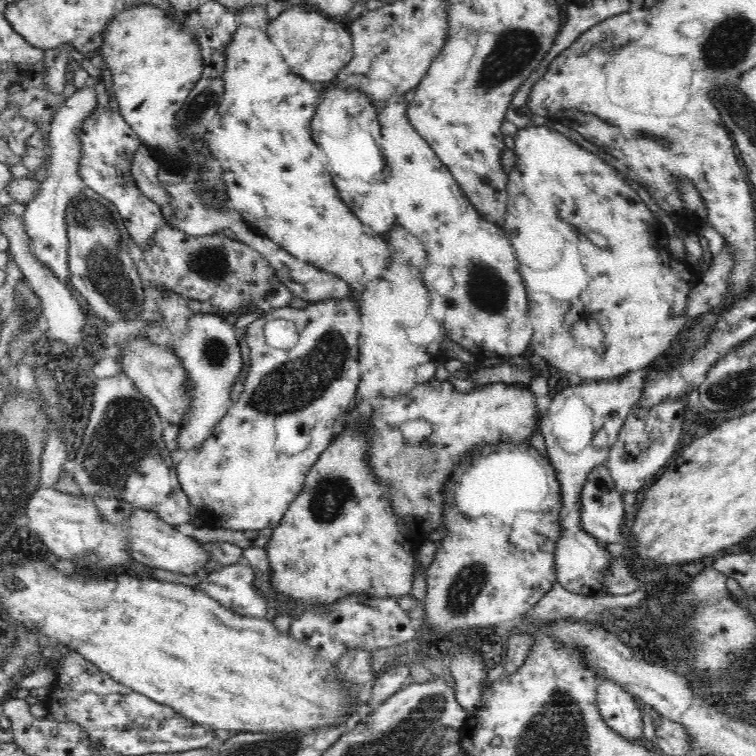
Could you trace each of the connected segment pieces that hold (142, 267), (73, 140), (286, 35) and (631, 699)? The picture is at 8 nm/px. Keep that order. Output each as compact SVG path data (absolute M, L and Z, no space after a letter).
M164 223L156 228L152 236L152 244L148 250L142 250L143 261L139 262L139 277L144 287L170 290L188 300L199 300L201 303L209 300L219 314L234 312L242 307L250 308L264 306L264 299L272 291L270 274L275 270L269 262L253 248L240 241L226 237L221 232L206 234L206 236L188 236L183 230L172 228Z
M85 87L80 89L67 98L62 106L55 112L51 124L51 130L48 132L48 143L51 148L51 164L48 170L48 178L40 186L38 194L26 204L25 215L23 216L23 225L28 235L28 244L30 247L31 255L39 260L40 264L51 268L51 271L64 283L68 284L69 281L69 268L68 268L68 227L66 224L66 211L70 200L77 194L80 194L87 186L81 180L78 167L80 160L82 160L82 148L79 139L79 128L85 123L85 120L93 113L97 107L96 91L93 87Z
M296 1L292 8L271 20L265 33L280 51L290 72L319 86L331 83L353 57L350 31L345 30L338 21Z
M598 674L597 680L599 681L597 705L602 720L614 732L628 740L641 741L644 730L641 703L634 695L626 692L609 678Z

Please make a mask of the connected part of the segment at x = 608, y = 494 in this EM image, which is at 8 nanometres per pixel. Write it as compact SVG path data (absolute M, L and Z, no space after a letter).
M605 465L595 466L588 475L583 486L580 498L582 510L580 510L581 527L593 536L600 546L606 546L612 542L624 542L622 526L624 526L625 505L623 494L615 490L615 482L611 474L605 470Z

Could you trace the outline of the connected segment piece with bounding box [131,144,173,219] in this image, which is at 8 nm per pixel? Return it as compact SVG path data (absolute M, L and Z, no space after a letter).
M142 144L136 150L131 164L132 176L137 187L162 209L162 214L167 219L173 213L173 206L166 202L165 190L159 185L159 167L160 163L154 158L152 150Z

